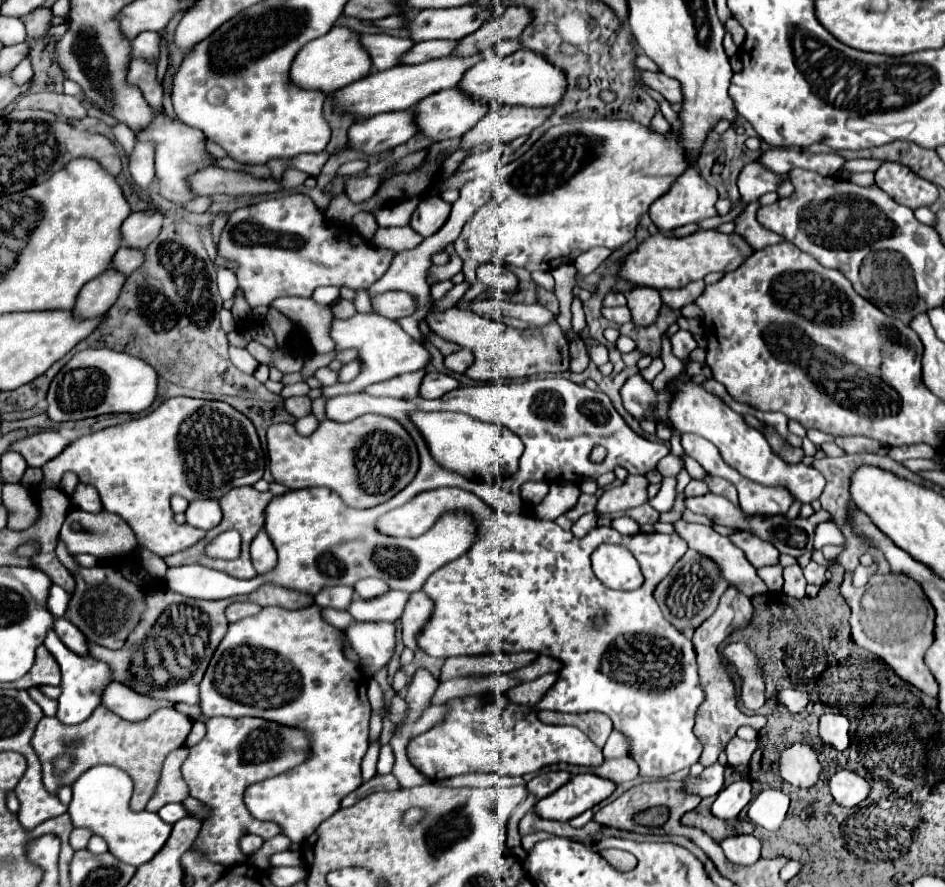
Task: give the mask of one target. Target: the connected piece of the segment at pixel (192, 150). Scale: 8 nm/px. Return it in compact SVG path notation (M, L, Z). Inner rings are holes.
M160 109L154 111L152 123L144 127L144 131L136 131L136 141L140 139L156 143L156 179L160 185L160 195L178 205L192 201L196 195L188 191L188 183L184 183L184 179L188 179L196 167L208 167L216 161L216 157L212 157L206 149L206 135L200 129L184 125L180 119L172 119L164 109Z

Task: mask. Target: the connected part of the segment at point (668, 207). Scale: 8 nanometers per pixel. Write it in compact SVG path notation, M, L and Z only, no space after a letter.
M688 169L684 175L680 175L680 179L672 185L672 189L668 193L664 193L660 199L656 199L656 203L652 203L650 207L650 219L654 221L654 225L662 231L670 231L688 223L696 223L708 217L716 217L718 211L714 207L714 203L718 201L718 191L698 173L698 169Z

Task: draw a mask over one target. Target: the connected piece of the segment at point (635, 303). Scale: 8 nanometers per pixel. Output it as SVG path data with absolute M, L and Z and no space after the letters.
M636 287L632 291L626 291L624 295L628 299L628 309L632 311L634 323L650 325L656 319L662 305L658 291L652 291L652 287Z

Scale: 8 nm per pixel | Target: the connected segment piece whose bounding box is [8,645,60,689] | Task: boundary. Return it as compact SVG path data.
M40 645L35 653L32 669L22 679L8 683L8 687L28 689L28 687L38 687L38 685L58 685L58 683L60 683L60 667L53 655L44 649L44 645Z

